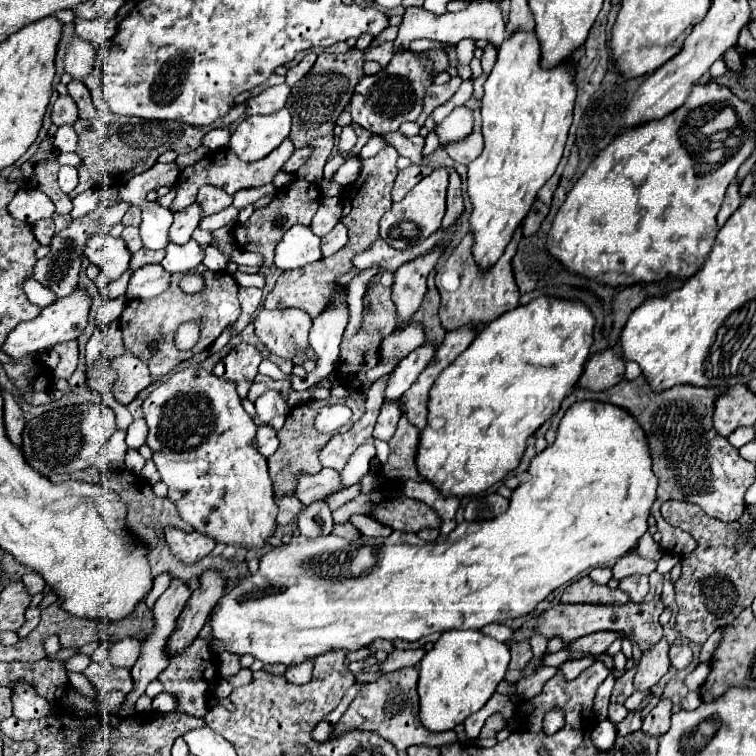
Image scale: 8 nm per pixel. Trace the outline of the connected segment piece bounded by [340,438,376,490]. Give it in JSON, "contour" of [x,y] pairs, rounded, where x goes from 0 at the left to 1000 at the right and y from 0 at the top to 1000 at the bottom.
{"contour":[[[487,579],[481,587],[471,593],[471,598],[460,606],[460,614],[450,624],[450,648],[460,646],[466,640],[474,640],[481,627],[489,622],[489,608],[497,603],[495,579]]]}

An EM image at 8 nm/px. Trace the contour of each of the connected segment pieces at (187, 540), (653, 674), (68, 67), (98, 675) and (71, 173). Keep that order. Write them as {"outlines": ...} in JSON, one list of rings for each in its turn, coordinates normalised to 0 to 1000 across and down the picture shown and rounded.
{"outlines":[[[[220,698],[220,717],[228,733],[243,746],[257,746],[267,735],[275,735],[283,728],[283,714],[265,704],[241,704],[235,698]]],[[[876,844],[870,849],[870,857],[865,857],[865,862],[854,862],[854,868],[849,868],[847,881],[841,886],[841,897],[839,897],[839,910],[841,913],[857,915],[884,889],[884,884],[886,884],[884,857],[886,854]]],[[[98,48],[90,58],[87,74],[85,74],[85,93],[95,101],[108,106],[114,98],[119,98],[124,90],[124,61],[106,48]]],[[[122,876],[114,884],[114,897],[130,910],[130,913],[143,913],[143,910],[153,910],[161,913],[167,918],[172,918],[172,913],[177,910],[175,894],[169,884],[151,884],[143,876],[138,878],[127,878]]],[[[82,220],[77,228],[77,241],[79,241],[79,251],[93,257],[103,246],[103,225],[95,220]]]]}

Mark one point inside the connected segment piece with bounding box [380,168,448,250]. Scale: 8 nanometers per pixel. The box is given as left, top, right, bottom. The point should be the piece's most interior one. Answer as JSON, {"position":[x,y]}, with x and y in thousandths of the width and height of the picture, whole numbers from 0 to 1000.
{"position":[556,282]}

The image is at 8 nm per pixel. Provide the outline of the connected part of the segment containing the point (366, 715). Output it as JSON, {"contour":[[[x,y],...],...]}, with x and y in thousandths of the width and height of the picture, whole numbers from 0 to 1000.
{"contour":[[[532,884],[526,889],[516,889],[511,894],[503,894],[500,899],[484,905],[474,921],[466,926],[455,947],[442,960],[442,968],[437,976],[447,976],[463,966],[487,966],[497,968],[516,984],[521,984],[524,992],[537,992],[540,987],[558,984],[558,987],[587,987],[603,981],[603,968],[563,968],[558,958],[553,958],[553,886],[550,884]]]}

